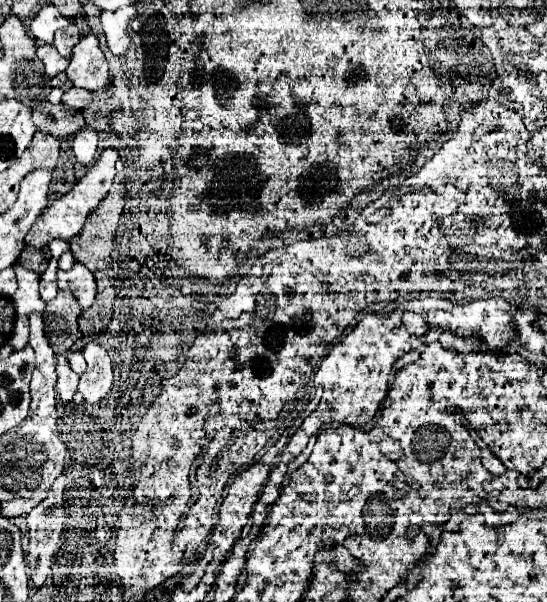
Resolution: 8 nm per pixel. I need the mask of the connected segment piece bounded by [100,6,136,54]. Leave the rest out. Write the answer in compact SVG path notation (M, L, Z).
M126 6L114 12L104 10L100 16L100 24L106 36L106 44L112 50L112 54L116 54L116 46L120 44L120 40L128 40L130 38L130 28L132 28L132 18L136 14L134 6Z

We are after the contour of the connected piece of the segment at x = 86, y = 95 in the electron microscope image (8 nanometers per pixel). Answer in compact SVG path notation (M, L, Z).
M70 88L62 94L62 104L74 110L82 110L86 104L90 104L90 100L92 100L92 92L84 92L80 88Z

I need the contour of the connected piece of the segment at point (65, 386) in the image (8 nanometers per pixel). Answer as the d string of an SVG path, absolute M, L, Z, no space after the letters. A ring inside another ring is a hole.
M64 355L56 358L56 371L58 376L56 387L59 397L63 402L71 403L80 377L70 368L70 364Z

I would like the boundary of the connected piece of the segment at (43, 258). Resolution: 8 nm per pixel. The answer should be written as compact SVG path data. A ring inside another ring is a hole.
M26 246L22 250L22 256L18 256L20 264L36 274L44 274L48 268L48 260L50 260L50 252L48 248L34 248L34 246Z

